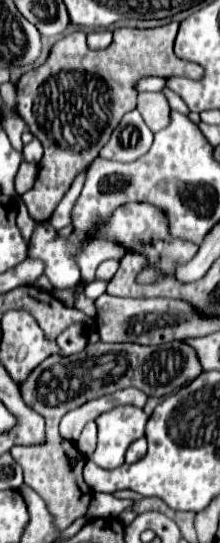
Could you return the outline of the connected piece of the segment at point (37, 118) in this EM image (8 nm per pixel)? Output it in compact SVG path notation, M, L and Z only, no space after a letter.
M170 22L160 28L152 30L138 30L138 28L118 28L114 30L114 40L104 50L90 50L86 46L86 34L82 30L72 32L64 38L60 38L46 58L46 62L26 74L18 80L18 114L30 128L30 132L42 142L44 156L38 164L38 178L34 182L34 188L22 194L22 200L28 208L28 214L34 222L48 222L54 208L62 200L62 196L72 186L72 180L84 172L90 162L98 156L100 148L108 142L112 130L120 124L122 116L136 106L138 92L134 90L136 80L144 76L184 76L198 80L202 78L202 68L194 62L186 62L174 56L174 38L176 38L178 22Z

